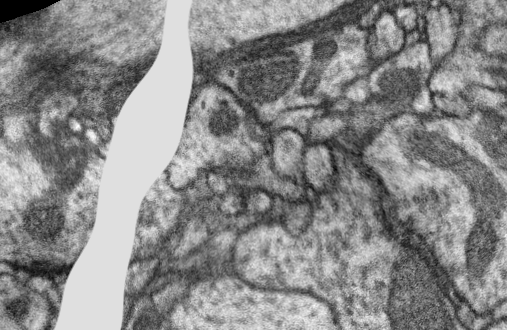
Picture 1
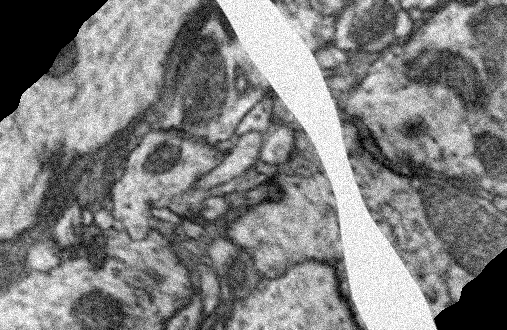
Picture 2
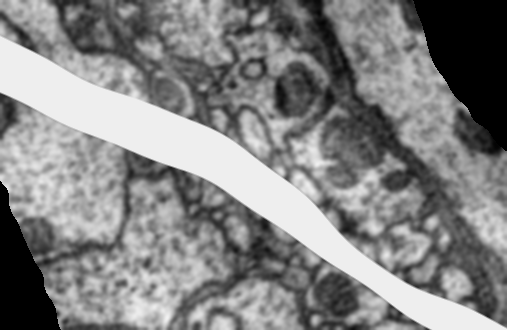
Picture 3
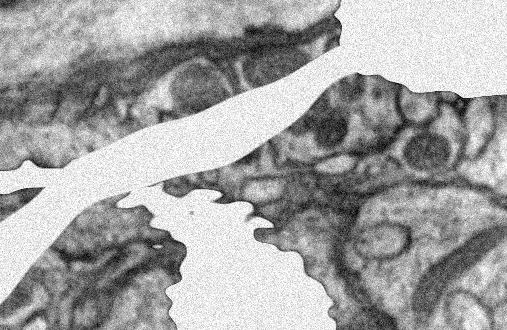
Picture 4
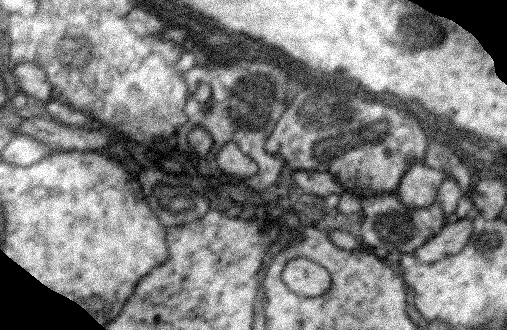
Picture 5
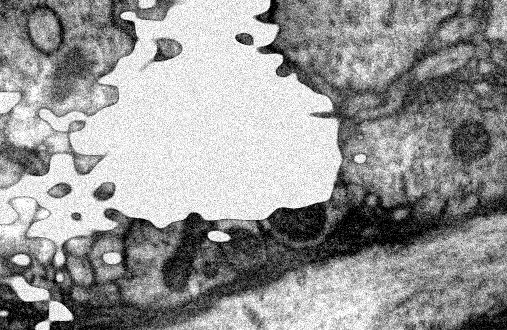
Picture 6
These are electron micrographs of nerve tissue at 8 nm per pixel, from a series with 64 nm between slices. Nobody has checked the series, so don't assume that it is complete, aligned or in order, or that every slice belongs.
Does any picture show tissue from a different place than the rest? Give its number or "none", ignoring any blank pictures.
none

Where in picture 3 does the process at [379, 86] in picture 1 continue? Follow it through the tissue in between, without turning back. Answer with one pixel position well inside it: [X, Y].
[340, 291]

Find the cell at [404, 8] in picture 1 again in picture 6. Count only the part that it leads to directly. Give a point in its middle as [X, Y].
[80, 268]

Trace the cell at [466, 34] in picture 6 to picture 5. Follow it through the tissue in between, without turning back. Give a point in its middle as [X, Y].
[23, 151]

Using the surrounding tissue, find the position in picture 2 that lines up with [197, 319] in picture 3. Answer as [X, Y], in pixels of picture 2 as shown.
[401, 156]

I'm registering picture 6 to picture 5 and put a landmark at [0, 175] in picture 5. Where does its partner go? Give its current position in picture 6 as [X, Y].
[443, 5]

